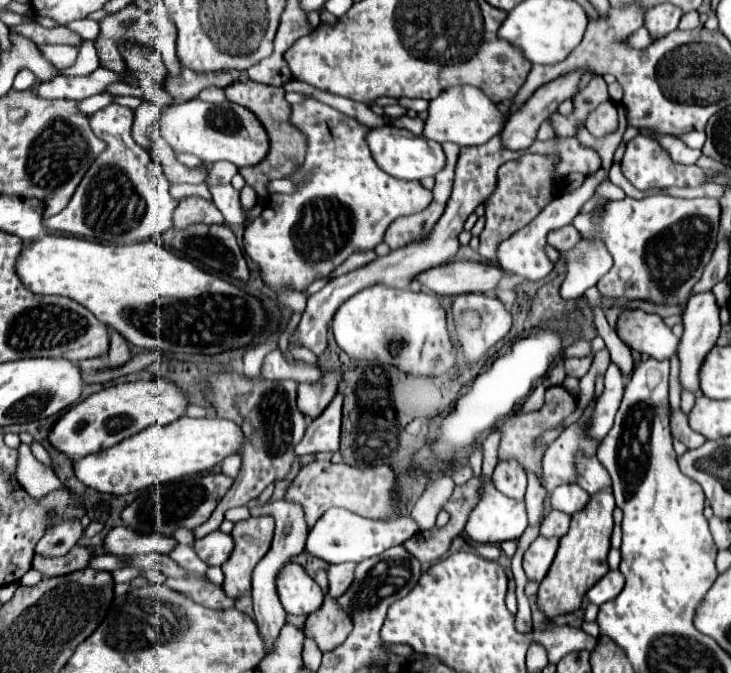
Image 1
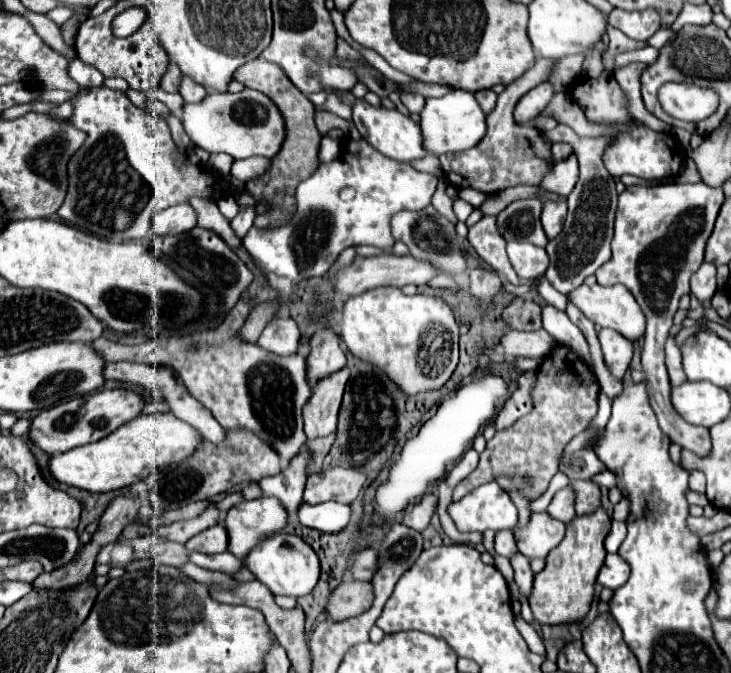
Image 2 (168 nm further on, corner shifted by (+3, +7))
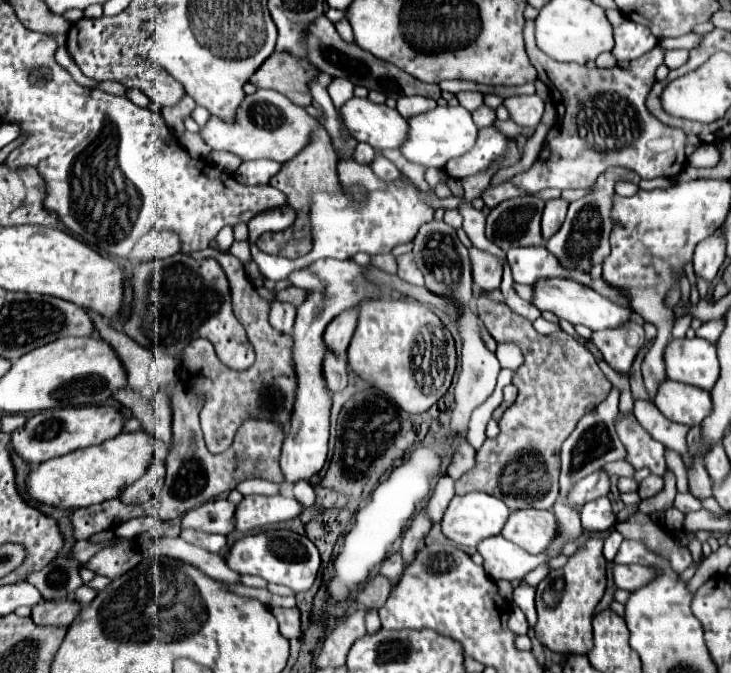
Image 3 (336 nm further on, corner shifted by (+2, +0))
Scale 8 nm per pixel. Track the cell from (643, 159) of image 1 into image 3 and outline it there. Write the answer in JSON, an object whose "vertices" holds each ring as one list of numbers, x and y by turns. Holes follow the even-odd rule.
{"vertices":[[525,23,525,47,527,55,537,69,539,79,549,87,551,97,557,107,557,123,551,127,551,131,545,137,543,149,539,153,539,161,521,175,513,177,513,183,521,187,523,191,537,195,541,189,587,189,595,183,595,179,607,169,607,167,625,167,641,175,641,179,655,179,655,177,677,177,681,169,685,167,685,153,683,153,683,141,685,133,681,129,673,129,657,121,645,107,645,99,655,83,655,69,663,63,665,51,657,45,649,53,645,53,639,59,631,61,629,69,587,69,585,65,577,63,557,63,549,59,537,45,533,37,533,23]]}

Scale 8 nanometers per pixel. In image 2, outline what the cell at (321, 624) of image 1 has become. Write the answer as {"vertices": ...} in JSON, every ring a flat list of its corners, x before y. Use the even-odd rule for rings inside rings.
{"vertices":[[344,580,330,596,326,612,332,620,344,620,362,614,372,606,372,584,362,580]]}

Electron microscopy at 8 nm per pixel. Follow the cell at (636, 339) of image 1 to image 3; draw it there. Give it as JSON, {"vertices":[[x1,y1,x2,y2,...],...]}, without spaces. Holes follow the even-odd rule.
{"vertices":[[541,279,533,285,533,305,541,311,553,311,557,317,567,319,573,325,587,325,593,331,621,327,631,321,631,309,601,297,601,293,589,289,587,285,579,285,571,279]]}

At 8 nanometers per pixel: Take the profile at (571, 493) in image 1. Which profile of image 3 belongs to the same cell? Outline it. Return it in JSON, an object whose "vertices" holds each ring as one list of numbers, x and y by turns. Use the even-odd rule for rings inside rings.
{"vertices":[[599,497,595,501,589,501,581,509,581,523,583,529,595,533,595,531,607,531,615,525,615,515,611,511,611,503,607,497]]}

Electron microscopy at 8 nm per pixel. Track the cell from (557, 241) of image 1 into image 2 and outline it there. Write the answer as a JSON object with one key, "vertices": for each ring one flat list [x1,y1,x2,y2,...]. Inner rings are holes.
{"vertices":[[548,200,544,202,542,208,542,226,548,238,556,238,556,234,562,230,562,222,564,222,564,214,566,214,566,202,564,200]]}

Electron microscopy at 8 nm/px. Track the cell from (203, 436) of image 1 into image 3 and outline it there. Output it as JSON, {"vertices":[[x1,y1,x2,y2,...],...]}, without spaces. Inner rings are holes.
{"vertices":[[121,433,115,439,109,439,97,447,79,449,69,455,61,455,37,465,29,473,27,491,33,499,41,503,67,509,89,507,93,503,119,497,129,483,145,475,145,469,149,469,149,461,153,461,153,457,165,459,169,455,169,449,171,443,165,445,163,441,157,441,157,437,149,437,149,433]]}

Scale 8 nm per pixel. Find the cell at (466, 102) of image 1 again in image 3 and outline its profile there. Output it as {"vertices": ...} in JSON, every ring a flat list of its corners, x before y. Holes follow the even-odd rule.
{"vertices":[[437,105,435,109,409,119,409,141,405,143,405,147,401,147,401,153,411,163,443,169,449,159,461,157,469,149,473,149,473,145,477,143,477,133,479,133,479,129,473,123,471,113,465,107,461,107,461,105,457,105,457,107]]}

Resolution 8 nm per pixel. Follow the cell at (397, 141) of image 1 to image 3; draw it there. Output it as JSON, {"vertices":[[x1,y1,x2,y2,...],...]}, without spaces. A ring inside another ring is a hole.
{"vertices":[[353,97,341,107,341,115,353,139,369,143,373,149,401,149,409,139,409,123,387,105]]}

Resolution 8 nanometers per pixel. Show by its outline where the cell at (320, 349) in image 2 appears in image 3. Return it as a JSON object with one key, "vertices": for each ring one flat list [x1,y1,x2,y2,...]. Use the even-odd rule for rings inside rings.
{"vertices":[[357,307,337,315,325,329,325,345,327,345,327,351,331,353,337,353,337,355,345,355,347,353,347,345,353,337,353,331,355,331,355,325,357,325]]}

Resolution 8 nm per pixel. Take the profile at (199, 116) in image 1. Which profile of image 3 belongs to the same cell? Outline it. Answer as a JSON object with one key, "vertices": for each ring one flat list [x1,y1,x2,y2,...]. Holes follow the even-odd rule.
{"vertices":[[259,89,241,101,233,123,225,123,219,117,211,115,207,125,201,127,199,133,211,149,233,153,243,161,273,159,277,163,285,163,309,143,309,137,317,129,317,125,317,119,313,119,305,109,291,103,287,97,281,97,281,93]]}

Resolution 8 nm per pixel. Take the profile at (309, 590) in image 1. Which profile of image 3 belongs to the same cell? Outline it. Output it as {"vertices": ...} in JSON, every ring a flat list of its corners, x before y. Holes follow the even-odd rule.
{"vertices":[[273,529,273,531,263,531,257,535,239,539,227,555,227,565,237,573,257,575,257,577,263,577,267,583,285,585,293,593,303,593,313,587,321,567,321,557,317,547,305,535]]}

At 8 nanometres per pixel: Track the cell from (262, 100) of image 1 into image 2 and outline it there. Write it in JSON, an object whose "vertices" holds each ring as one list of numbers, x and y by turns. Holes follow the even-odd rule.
{"vertices":[[262,56,244,64,240,70,236,70,234,78,240,80,248,88,256,88,256,90,268,94,276,102,276,106,280,108,280,112,284,114,284,120,286,120,286,140,284,140,282,150,272,158,270,170,264,176,254,178,246,184,246,190,256,200,268,200,270,202,270,210,266,214,258,216,254,226,258,226,260,230,278,228,278,226,286,224,296,212,296,196,294,196,296,186,302,180,306,180,320,166,318,150,320,150,322,134,318,132,318,128,314,124,314,104,290,82,290,78,286,78,286,74,282,72,282,68,278,64,268,62]]}

